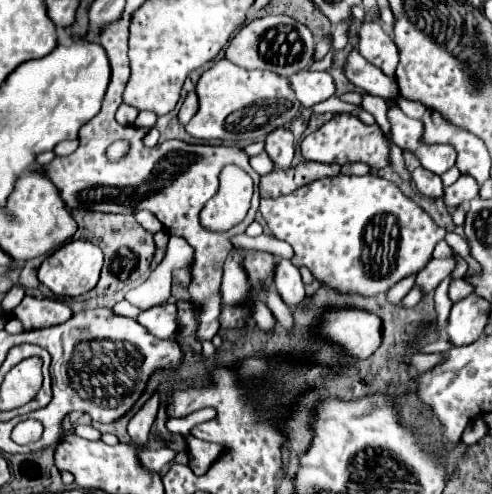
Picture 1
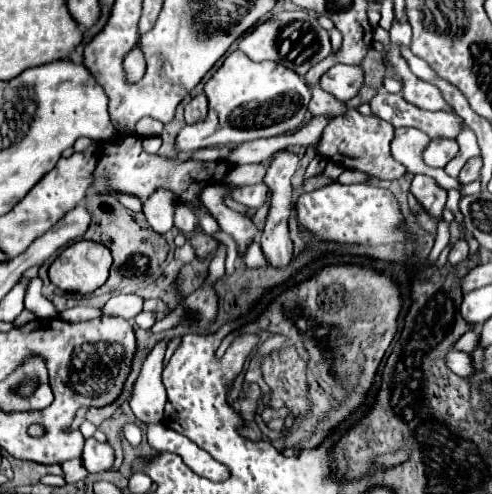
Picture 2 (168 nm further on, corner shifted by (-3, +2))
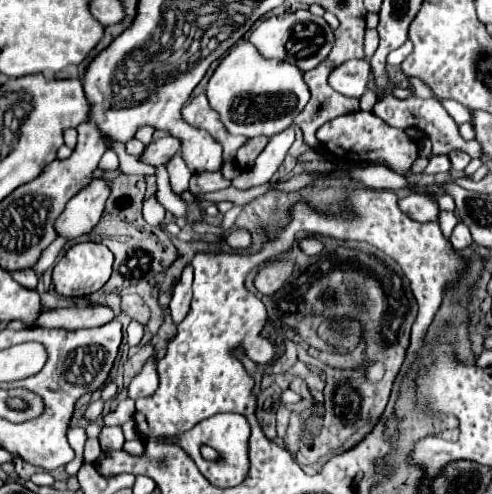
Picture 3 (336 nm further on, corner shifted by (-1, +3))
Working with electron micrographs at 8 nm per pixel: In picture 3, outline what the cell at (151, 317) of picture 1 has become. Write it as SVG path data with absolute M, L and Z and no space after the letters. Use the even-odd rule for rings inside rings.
M131 321L127 327L127 343L129 345L139 345L139 341L143 339L143 325L137 321Z

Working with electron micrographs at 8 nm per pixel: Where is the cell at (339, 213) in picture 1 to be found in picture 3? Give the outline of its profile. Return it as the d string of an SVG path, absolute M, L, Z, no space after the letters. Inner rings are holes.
M215 171L215 175L193 175L191 183L189 183L189 191L193 195L203 195L203 193L225 189L229 185L231 185L231 181L223 179L223 175L219 175L219 171Z

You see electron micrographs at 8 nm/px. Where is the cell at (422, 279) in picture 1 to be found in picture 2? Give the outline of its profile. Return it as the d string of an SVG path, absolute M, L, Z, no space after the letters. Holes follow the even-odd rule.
M461 238L461 240L453 246L453 250L451 250L451 254L449 254L449 262L451 262L451 264L459 264L461 260L467 258L467 254L469 254L469 244L467 244L465 238Z

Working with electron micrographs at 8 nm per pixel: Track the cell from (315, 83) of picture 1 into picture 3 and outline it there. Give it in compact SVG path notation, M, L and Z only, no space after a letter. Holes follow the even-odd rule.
M351 59L335 67L329 75L329 85L345 97L361 97L367 91L371 67L367 59Z

